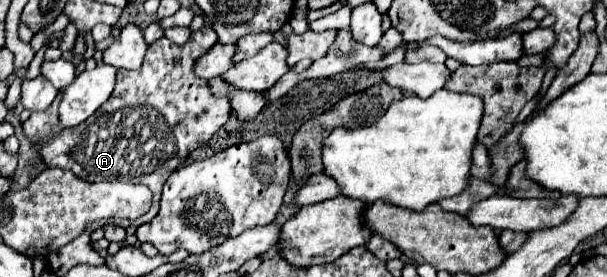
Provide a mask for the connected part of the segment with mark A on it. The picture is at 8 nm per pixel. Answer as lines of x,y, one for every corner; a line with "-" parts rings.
203,28
199,32
193,32
189,42
183,46
177,46
169,38
159,38
153,42
147,50
147,58
143,60
143,66
139,70
120,69
117,72
117,86
111,94
111,98
85,122
81,122
75,128
63,128
59,122
59,102
61,92
57,94
55,102
49,110
31,114
27,122
23,122
23,134
31,140
33,148
41,154
43,162
49,168
63,168
71,170
79,180
85,182
133,182
133,184
145,184
153,192
153,204
149,214
143,218
130,221
124,220
124,228
133,224
141,226
157,216
159,212
159,198
161,198
161,186
169,178
173,170
179,168
179,164
187,158
187,154
201,144
205,144
229,118
231,114
231,100
227,94
217,96
213,94
207,80
199,78
195,74
197,60
207,54
217,44
217,34
211,28

